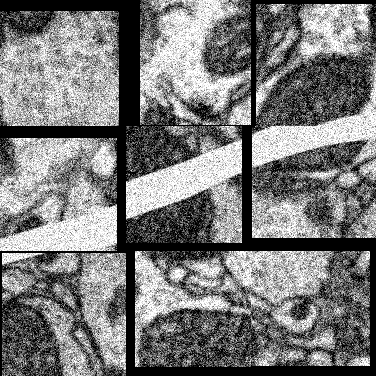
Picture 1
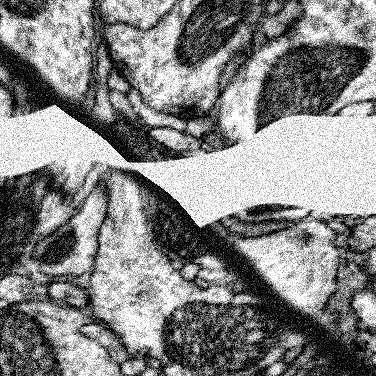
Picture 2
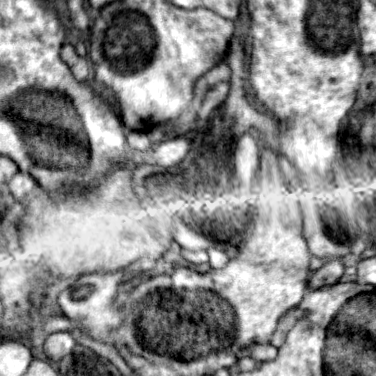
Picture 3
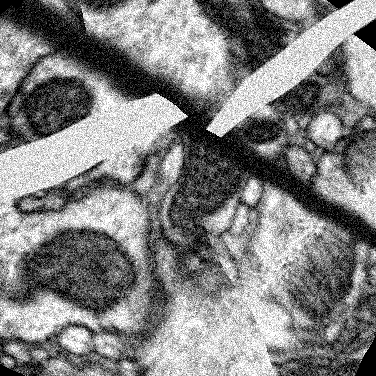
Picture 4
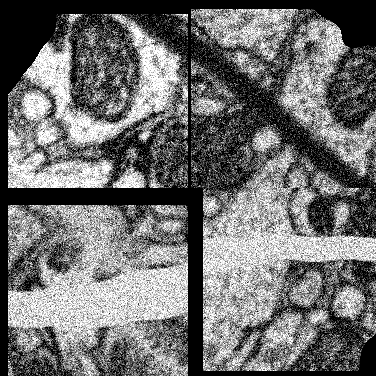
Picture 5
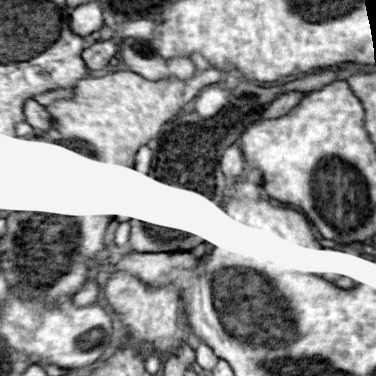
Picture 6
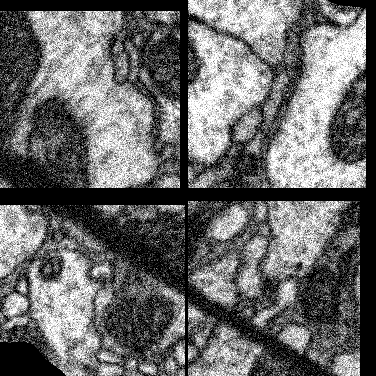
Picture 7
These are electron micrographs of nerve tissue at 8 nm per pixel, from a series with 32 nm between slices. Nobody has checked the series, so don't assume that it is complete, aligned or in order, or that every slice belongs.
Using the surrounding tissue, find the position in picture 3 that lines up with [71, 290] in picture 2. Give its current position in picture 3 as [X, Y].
[322, 273]

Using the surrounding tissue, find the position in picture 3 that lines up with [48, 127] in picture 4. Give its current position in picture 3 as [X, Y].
[111, 50]

